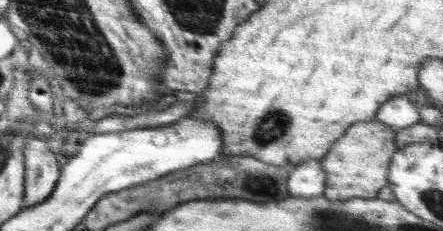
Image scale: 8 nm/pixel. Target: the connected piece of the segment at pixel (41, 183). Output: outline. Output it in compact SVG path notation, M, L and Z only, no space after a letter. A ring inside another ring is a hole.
M41 138L32 139L24 147L24 199L23 207L32 207L46 201L58 183L62 168L62 155L44 147Z

